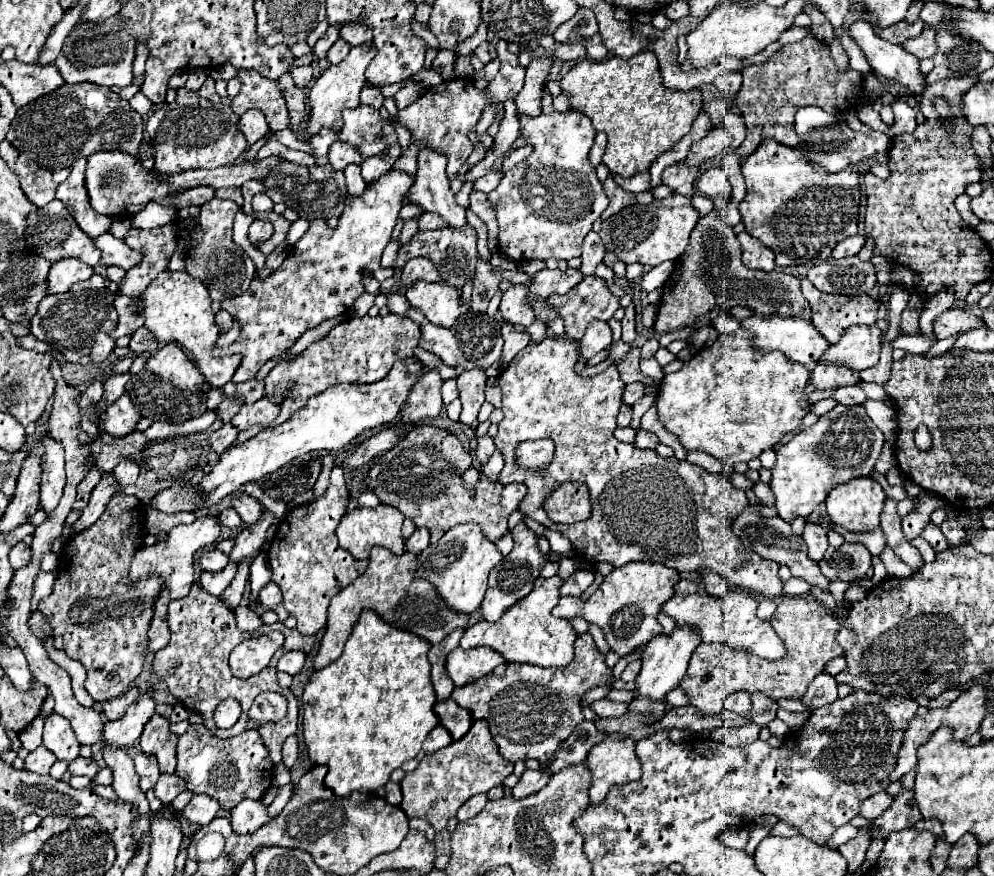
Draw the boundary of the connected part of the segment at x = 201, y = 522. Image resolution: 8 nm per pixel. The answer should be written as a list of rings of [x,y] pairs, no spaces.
[[[212,514],[200,516],[188,526],[176,526],[170,530],[170,536],[166,542],[154,544],[154,546],[142,546],[136,552],[132,566],[130,566],[130,578],[136,580],[140,576],[158,576],[162,580],[162,590],[170,592],[170,600],[182,598],[190,592],[190,586],[194,582],[192,558],[196,550],[204,546],[212,546],[218,540],[218,536],[220,536],[220,524],[218,524],[218,518]]]

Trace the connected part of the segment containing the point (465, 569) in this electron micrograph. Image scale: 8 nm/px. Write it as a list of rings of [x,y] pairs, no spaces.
[[[458,524],[448,530],[438,544],[430,544],[422,554],[418,554],[414,576],[434,584],[438,596],[452,612],[470,614],[480,606],[488,588],[488,574],[500,560],[502,554],[482,536],[482,530],[476,524]]]

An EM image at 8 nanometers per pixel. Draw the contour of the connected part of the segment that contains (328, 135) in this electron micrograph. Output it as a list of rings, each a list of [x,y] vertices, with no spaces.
[[[322,128],[322,132],[314,134],[310,138],[310,146],[312,146],[312,156],[316,160],[316,166],[322,166],[328,162],[328,148],[332,142],[338,140],[338,134],[336,132],[330,132],[328,128]]]

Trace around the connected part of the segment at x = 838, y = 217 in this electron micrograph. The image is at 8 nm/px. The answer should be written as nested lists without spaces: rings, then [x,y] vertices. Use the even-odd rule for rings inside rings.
[[[764,140],[758,150],[742,162],[742,176],[746,180],[746,198],[740,204],[742,222],[746,232],[758,238],[764,246],[772,248],[776,256],[786,256],[792,264],[816,264],[830,256],[834,244],[846,236],[856,234],[860,188],[858,188],[858,166],[848,166],[842,172],[828,174],[822,168],[814,168],[802,150],[786,148],[776,140]]]

